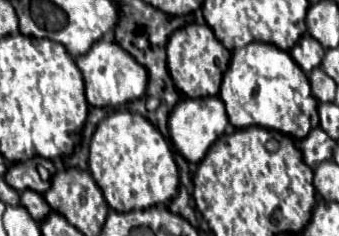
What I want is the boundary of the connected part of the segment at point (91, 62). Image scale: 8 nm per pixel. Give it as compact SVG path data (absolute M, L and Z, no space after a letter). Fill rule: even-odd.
M100 39L86 55L76 59L76 65L86 83L86 99L92 107L116 108L128 101L140 99L146 93L146 67L142 67L128 51L118 47L118 43L106 43Z

